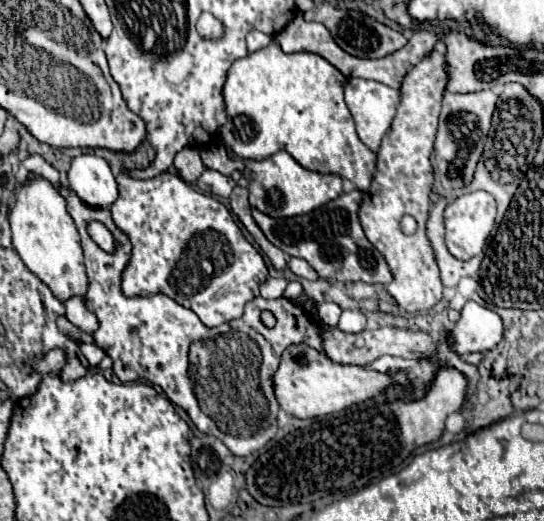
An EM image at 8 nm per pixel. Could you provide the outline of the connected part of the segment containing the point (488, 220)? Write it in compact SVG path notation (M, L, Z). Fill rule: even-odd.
M475 191L457 197L453 203L445 207L445 245L449 253L461 261L469 261L471 257L479 255L487 243L487 237L493 229L495 221L495 199L487 191Z

